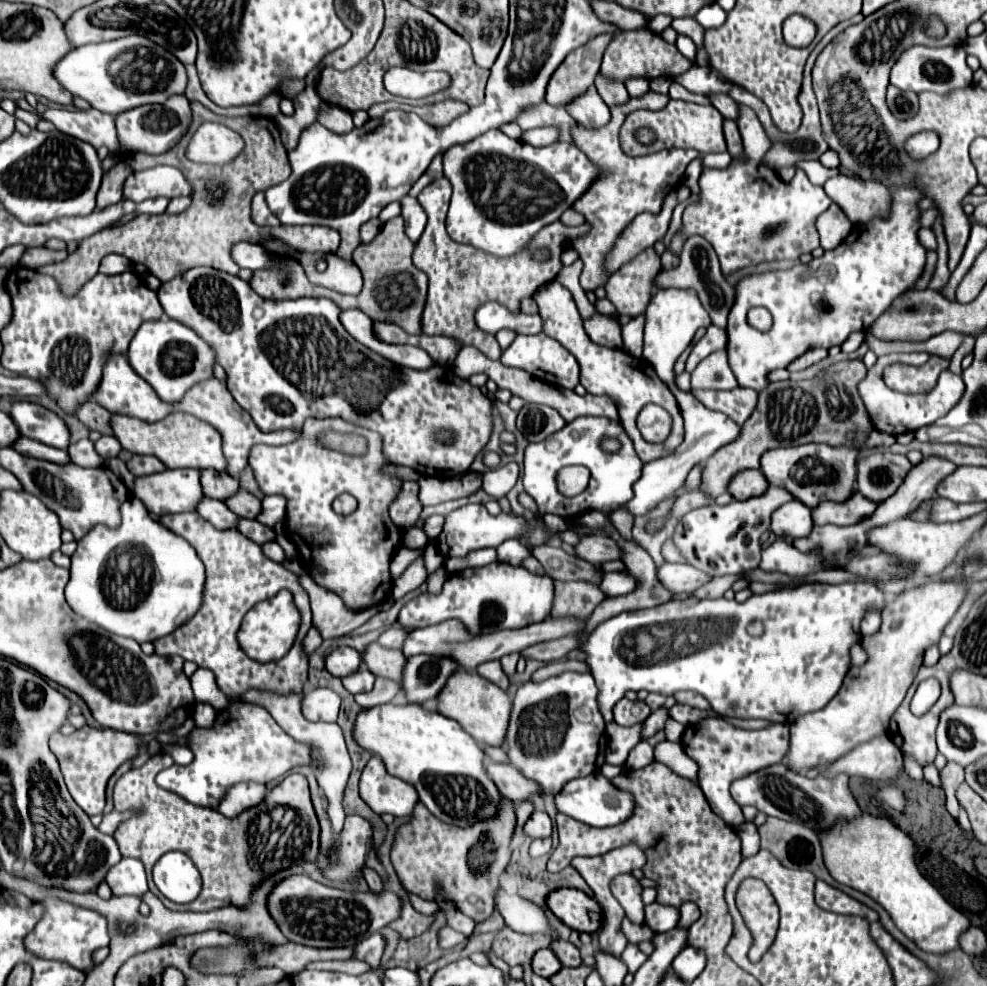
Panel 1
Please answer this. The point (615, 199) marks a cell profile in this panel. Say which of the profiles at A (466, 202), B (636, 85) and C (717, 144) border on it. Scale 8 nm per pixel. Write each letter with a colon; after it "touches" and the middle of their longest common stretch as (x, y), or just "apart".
A: touches (593, 164)
B: touches (640, 95)
C: touches (654, 152)

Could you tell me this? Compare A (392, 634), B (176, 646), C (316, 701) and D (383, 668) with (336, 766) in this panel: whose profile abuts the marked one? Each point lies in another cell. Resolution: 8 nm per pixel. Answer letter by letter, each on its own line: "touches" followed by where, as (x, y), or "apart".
A: apart
B: touches (269, 691)
C: touches (311, 720)
D: apart

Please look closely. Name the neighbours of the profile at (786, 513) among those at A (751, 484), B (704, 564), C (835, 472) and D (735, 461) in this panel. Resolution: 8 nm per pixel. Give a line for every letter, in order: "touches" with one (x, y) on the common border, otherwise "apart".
A: apart
B: touches (774, 510)
C: touches (803, 503)
D: apart

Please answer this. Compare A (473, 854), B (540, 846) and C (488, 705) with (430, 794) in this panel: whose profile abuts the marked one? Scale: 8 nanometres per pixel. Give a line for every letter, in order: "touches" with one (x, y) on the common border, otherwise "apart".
A: touches (456, 824)
B: apart
C: touches (461, 727)

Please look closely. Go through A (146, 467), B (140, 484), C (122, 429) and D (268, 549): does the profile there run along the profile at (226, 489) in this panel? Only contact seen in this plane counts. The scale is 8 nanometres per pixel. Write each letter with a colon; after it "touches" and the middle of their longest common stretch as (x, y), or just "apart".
A: apart
B: touches (200, 483)
C: touches (212, 468)
D: apart

